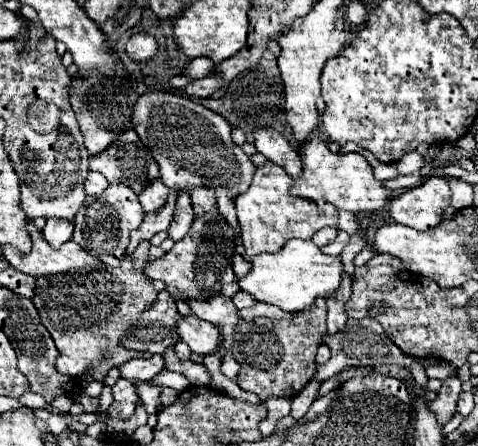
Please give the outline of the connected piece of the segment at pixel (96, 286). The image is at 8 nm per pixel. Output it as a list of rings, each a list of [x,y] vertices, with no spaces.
[[[142,241],[134,253],[122,259],[118,267],[100,265],[82,273],[48,275],[36,279],[32,301],[40,313],[42,325],[48,329],[60,351],[56,359],[56,369],[60,373],[80,377],[82,373],[90,371],[96,381],[102,381],[108,369],[120,367],[132,357],[144,357],[144,353],[120,347],[120,339],[158,295],[152,281],[144,275],[150,247],[150,241]]]

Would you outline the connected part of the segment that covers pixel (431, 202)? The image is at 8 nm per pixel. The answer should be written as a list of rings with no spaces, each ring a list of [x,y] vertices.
[[[432,175],[422,185],[390,201],[390,217],[418,231],[434,229],[442,221],[442,213],[450,205],[450,187],[446,177]]]

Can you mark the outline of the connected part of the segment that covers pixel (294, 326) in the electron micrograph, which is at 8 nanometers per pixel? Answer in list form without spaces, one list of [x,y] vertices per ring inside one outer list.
[[[316,299],[306,311],[294,313],[290,319],[268,319],[268,317],[256,317],[252,321],[238,323],[238,331],[234,331],[234,347],[232,355],[240,363],[238,371],[238,387],[248,393],[256,393],[260,401],[266,401],[268,397],[294,397],[298,395],[304,385],[314,377],[316,373],[316,349],[322,343],[322,337],[326,335],[326,301]]]

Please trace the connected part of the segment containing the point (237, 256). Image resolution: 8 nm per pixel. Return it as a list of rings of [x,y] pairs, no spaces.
[[[236,235],[236,253],[234,253],[234,273],[236,277],[240,275],[246,275],[250,271],[250,261],[246,261],[244,257],[244,247],[240,245],[240,239]]]

